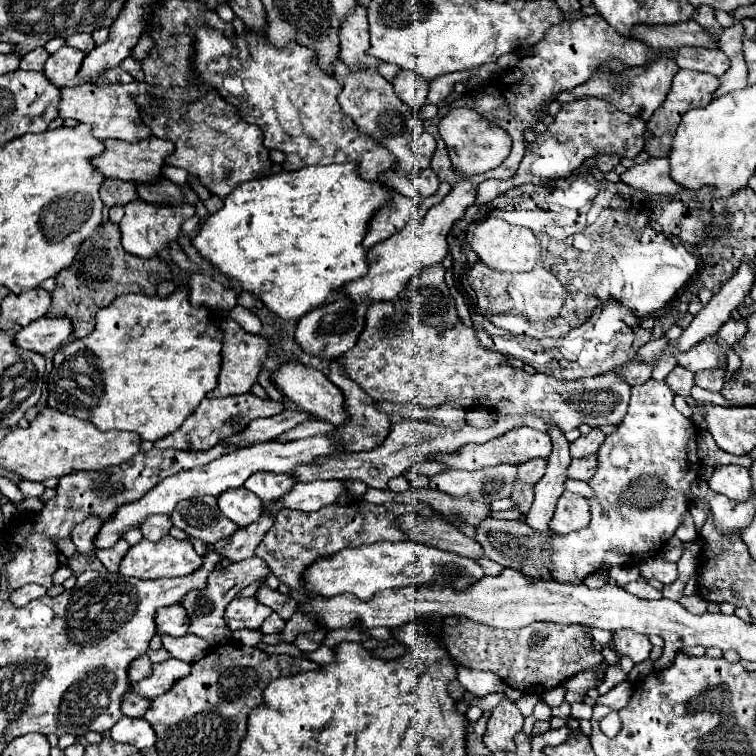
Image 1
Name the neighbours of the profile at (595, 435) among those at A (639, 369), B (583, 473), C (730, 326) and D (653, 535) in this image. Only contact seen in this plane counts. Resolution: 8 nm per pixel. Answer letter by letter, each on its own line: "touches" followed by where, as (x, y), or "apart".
A: apart
B: touches (585, 456)
C: apart
D: touches (601, 444)

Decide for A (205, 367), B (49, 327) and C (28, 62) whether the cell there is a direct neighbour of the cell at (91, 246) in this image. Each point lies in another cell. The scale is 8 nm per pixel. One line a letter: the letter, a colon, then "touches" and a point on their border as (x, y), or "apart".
A: touches (109, 304)
B: touches (64, 317)
C: apart

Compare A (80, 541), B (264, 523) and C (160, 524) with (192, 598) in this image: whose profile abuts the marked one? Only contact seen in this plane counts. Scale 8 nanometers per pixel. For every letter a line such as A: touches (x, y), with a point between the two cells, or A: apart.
A: apart
B: touches (243, 559)
C: apart

